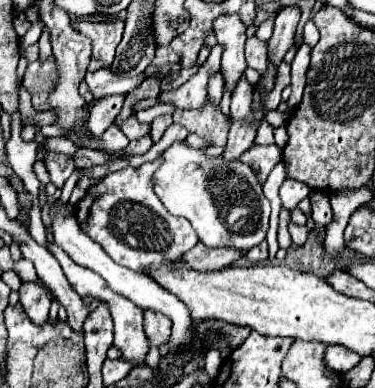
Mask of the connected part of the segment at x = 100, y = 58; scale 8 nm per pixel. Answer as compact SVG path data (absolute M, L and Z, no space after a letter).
M74 22L76 30L86 34L92 40L92 60L88 70L100 70L108 68L114 60L114 52L118 42L122 40L122 30L124 22Z

